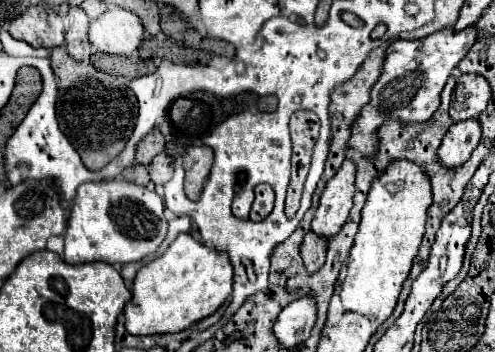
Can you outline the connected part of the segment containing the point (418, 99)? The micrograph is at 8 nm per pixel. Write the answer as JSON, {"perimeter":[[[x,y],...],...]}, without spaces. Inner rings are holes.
{"perimeter":[[[452,27],[440,29],[418,41],[394,41],[386,51],[386,63],[380,79],[372,87],[372,103],[368,103],[358,121],[352,125],[350,147],[360,151],[364,157],[374,157],[378,147],[376,129],[388,119],[400,121],[428,121],[440,105],[440,93],[446,85],[446,79],[468,53],[476,41],[476,27],[454,31]]]}

